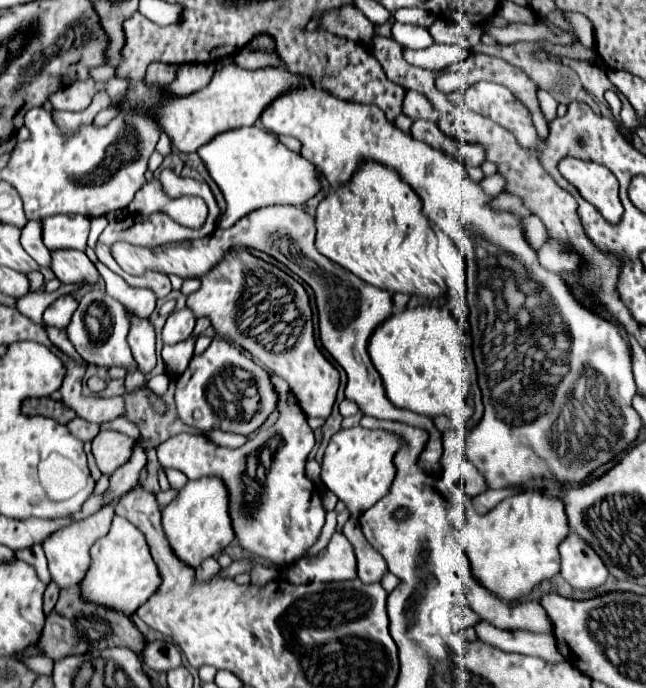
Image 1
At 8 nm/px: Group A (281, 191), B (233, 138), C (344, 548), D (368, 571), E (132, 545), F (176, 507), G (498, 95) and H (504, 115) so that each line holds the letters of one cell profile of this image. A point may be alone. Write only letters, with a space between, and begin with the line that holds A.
A B
C
D
E
F
G H

